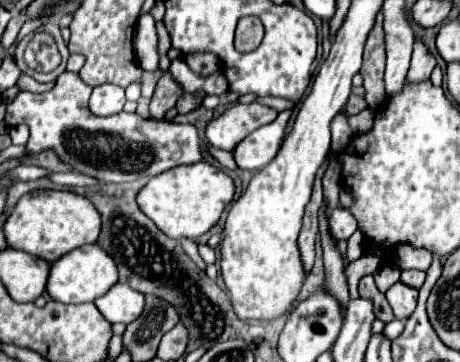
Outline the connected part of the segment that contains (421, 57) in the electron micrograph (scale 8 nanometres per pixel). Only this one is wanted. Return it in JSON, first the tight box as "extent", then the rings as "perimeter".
{"extent":[408,43,436,83],"perimeter":[[[414,43],[414,51],[412,51],[412,61],[410,61],[410,69],[408,69],[408,83],[422,83],[430,77],[432,69],[436,65],[436,59],[426,51],[426,47],[422,43]]]}

